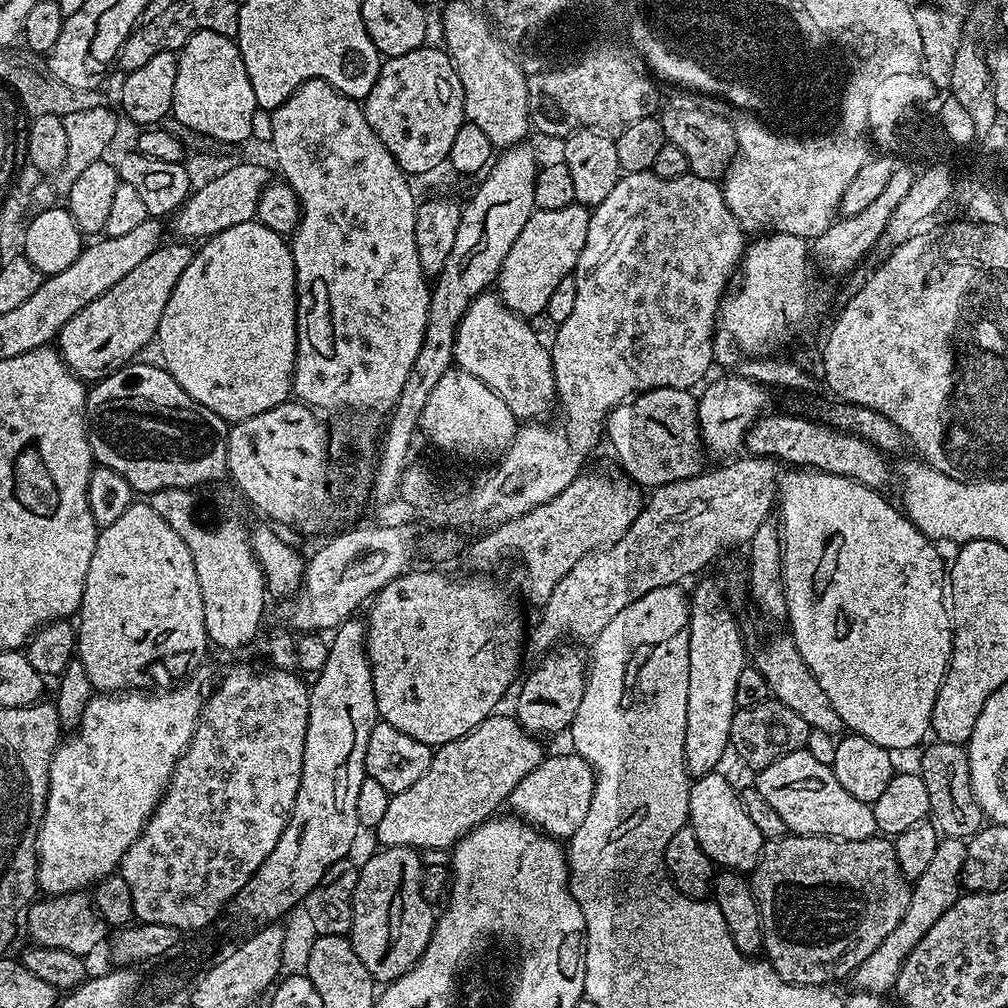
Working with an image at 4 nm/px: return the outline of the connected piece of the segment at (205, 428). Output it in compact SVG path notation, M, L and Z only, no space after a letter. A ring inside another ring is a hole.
M129 362L123 368L116 369L115 372L97 380L87 389L88 406L86 415L88 417L88 441L90 442L90 450L92 451L92 459L99 467L109 468L110 470L118 470L118 474L122 474L122 478L126 478L126 482L130 482L133 493L151 494L162 490L163 488L198 488L201 486L212 486L217 482L223 481L228 476L228 463L226 462L226 446L228 445L229 421L223 420L218 414L214 414L214 410L210 410L206 406L202 406L202 402L198 402L194 398L190 398L190 394L186 394L186 390L182 390L182 386L178 386L178 382L174 382L171 374L164 369L159 363L156 364L140 364L141 362Z

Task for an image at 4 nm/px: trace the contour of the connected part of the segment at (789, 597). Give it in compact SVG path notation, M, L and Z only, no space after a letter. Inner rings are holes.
M788 470L779 477L778 515L782 525L784 542L784 601L788 604L786 621L792 629L790 635L796 643L796 649L806 658L806 666L818 678L818 686L826 690L826 698L838 710L845 729L849 733L870 738L878 746L899 754L903 748L912 748L915 744L925 743L924 735L929 735L932 727L934 698L944 681L948 663L952 657L952 614L946 603L946 560L940 557L935 543L923 536L899 507L896 508L877 489L868 488L845 476L835 476L819 470Z

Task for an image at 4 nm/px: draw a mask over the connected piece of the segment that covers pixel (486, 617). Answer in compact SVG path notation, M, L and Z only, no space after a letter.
M409 570L403 576L388 581L388 585L376 593L370 601L368 616L366 615L366 631L368 633L368 661L372 667L372 681L374 682L374 698L379 719L385 724L394 726L394 730L402 730L402 734L410 734L410 738L418 738L418 742L429 746L439 746L446 742L454 742L454 738L462 738L474 730L486 717L493 715L500 704L500 699L517 683L520 672L520 655L526 652L526 628L524 620L516 609L514 601L508 597L508 592L500 584L488 580L487 575L472 574L461 580L451 580L440 572L415 572Z

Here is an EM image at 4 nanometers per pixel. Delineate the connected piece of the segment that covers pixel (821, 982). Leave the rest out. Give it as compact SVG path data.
M785 834L779 836L777 840L765 840L764 849L760 851L760 860L750 873L750 883L752 897L755 898L760 911L762 952L767 963L771 964L772 969L786 982L805 986L828 986L833 983L831 980L840 980L843 976L844 979L851 977L856 967L862 962L866 962L866 958L870 958L870 954L874 954L874 950L878 950L878 946L882 946L882 942L886 942L886 938L892 933L894 926L898 926L902 922L902 918L906 914L906 906L910 906L912 897L910 882L904 877L898 866L895 843L880 834L865 840L837 840L834 836L797 836L795 834Z

